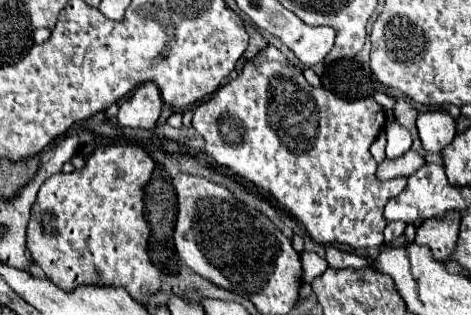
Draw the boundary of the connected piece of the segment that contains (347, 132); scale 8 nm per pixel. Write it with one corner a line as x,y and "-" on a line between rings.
268,46
244,64
244,72
236,80
218,88
210,100
206,98
194,108
192,126
204,138
204,152
214,158
218,166
228,168
236,176
276,198
284,210
306,226
308,234
316,242
340,242
352,248
382,246
382,232
386,226
382,210
388,198
404,190
408,178
378,180
376,176
378,162
370,154
370,144
386,126
386,116
372,96
350,104
322,86
308,86
302,70
288,62
278,48

